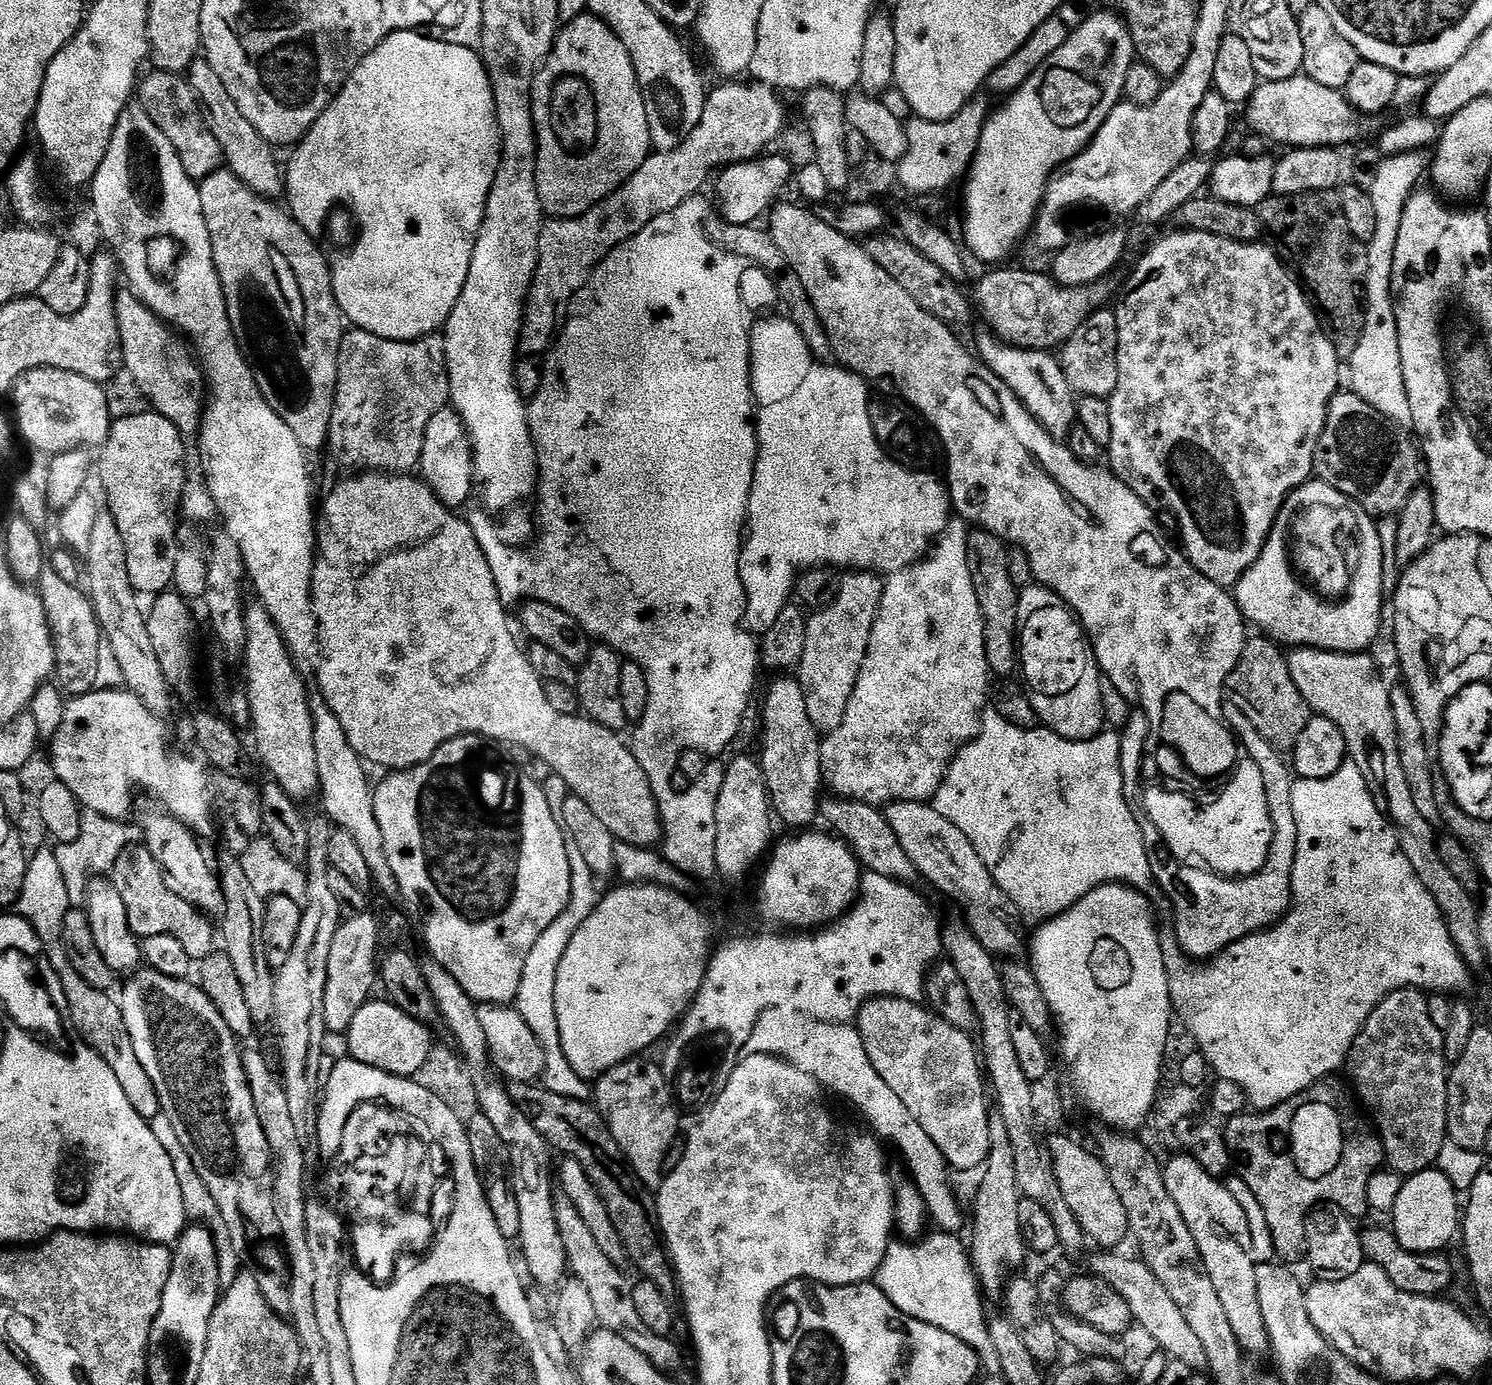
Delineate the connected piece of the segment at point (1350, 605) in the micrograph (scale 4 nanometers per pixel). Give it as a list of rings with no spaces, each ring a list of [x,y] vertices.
[[[1313,478],[1306,481],[1302,486],[1298,486],[1285,496],[1284,505],[1278,510],[1274,526],[1262,546],[1262,554],[1252,566],[1240,576],[1234,589],[1236,604],[1240,607],[1241,614],[1244,615],[1245,621],[1249,625],[1257,624],[1261,633],[1267,634],[1271,639],[1279,642],[1284,646],[1292,648],[1321,648],[1327,652],[1363,652],[1369,651],[1368,647],[1376,640],[1376,635],[1380,632],[1380,611],[1383,610],[1384,604],[1380,601],[1380,595],[1384,592],[1384,567],[1382,566],[1382,538],[1376,529],[1377,521],[1369,516],[1367,512],[1361,510],[1353,504],[1347,496],[1344,496],[1334,486],[1330,486],[1325,480]]]

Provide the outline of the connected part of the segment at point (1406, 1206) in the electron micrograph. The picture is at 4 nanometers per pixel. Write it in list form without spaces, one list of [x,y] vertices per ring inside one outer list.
[[[1439,1170],[1415,1172],[1401,1183],[1398,1202],[1390,1214],[1390,1220],[1391,1231],[1396,1233],[1403,1248],[1411,1252],[1440,1254],[1455,1236],[1457,1239],[1461,1231],[1462,1200],[1446,1174]]]

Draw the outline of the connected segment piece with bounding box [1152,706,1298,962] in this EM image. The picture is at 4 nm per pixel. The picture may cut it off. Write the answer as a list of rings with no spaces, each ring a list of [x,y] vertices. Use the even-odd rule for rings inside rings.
[[[1228,706],[1223,709],[1222,720],[1232,727],[1231,735],[1246,756],[1253,759],[1262,770],[1266,800],[1269,802],[1270,818],[1273,820],[1273,841],[1269,856],[1260,872],[1253,876],[1229,878],[1217,875],[1204,866],[1190,867],[1184,862],[1170,864],[1153,863],[1152,875],[1155,883],[1172,903],[1172,924],[1176,927],[1174,939],[1180,951],[1196,962],[1207,962],[1222,950],[1231,948],[1234,942],[1262,932],[1278,923],[1292,906],[1292,875],[1294,858],[1298,854],[1298,822],[1294,818],[1292,786],[1294,773],[1289,761],[1250,723],[1242,710]]]

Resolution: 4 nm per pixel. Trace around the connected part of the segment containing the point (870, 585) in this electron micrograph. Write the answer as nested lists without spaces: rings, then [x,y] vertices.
[[[852,570],[840,576],[838,594],[834,602],[830,602],[830,606],[813,611],[808,616],[806,650],[802,650],[798,679],[802,686],[802,694],[806,698],[806,714],[810,714],[810,722],[821,734],[833,732],[838,726],[842,726],[842,718],[846,718],[846,706],[850,706],[850,694],[854,694],[860,666],[868,653],[870,634],[880,609],[883,593],[884,580],[877,573]]]

